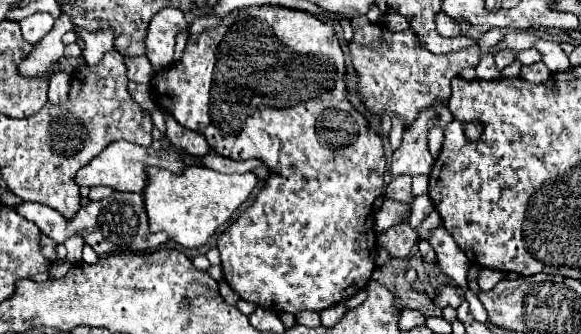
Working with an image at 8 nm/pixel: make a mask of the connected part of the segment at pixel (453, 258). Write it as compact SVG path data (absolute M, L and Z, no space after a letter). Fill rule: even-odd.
M438 227L432 231L428 243L432 245L432 249L436 251L436 259L438 259L438 267L440 271L452 279L452 283L456 283L460 289L468 289L468 267L470 261L468 257L458 249L456 241L450 237L450 233L444 227Z

